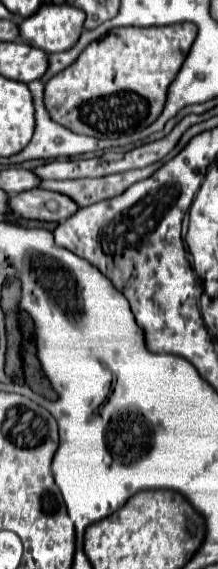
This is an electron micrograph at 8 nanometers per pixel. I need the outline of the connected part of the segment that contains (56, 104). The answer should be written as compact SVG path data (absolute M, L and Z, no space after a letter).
M193 23L121 27L119 33L93 41L69 69L63 69L45 85L45 107L53 121L81 135L117 139L141 131L161 115L167 89L177 77L195 37L197 27Z

